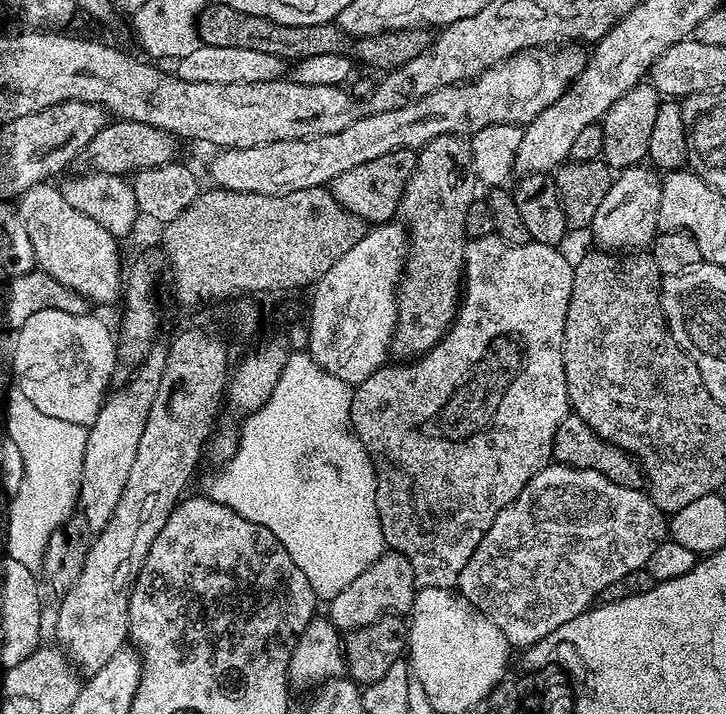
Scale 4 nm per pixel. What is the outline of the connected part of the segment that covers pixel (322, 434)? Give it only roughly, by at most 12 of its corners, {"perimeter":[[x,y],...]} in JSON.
{"perimeter":[[289,351],[206,488],[314,594],[386,551],[353,385]]}

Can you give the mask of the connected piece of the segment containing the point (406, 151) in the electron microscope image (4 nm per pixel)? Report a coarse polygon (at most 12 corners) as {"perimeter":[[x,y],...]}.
{"perimeter":[[399,148],[346,170],[330,191],[369,225],[387,224],[415,165]]}

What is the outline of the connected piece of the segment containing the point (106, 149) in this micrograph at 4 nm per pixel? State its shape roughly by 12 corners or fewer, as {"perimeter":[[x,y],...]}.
{"perimeter":[[116,118],[80,151],[88,172],[128,178],[173,163],[177,137]]}

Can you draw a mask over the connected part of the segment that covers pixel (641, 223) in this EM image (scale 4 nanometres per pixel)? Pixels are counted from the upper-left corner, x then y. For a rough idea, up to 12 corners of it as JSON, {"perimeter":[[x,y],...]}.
{"perimeter":[[661,177],[613,179],[590,233],[601,249],[644,250],[660,228]]}

